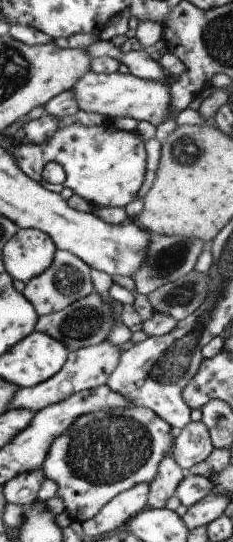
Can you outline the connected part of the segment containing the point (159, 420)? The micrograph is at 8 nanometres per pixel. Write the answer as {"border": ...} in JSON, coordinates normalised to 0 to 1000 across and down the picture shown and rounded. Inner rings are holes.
{"border":[[[554,749],[536,755],[369,762],[335,769],[309,790],[266,799],[266,804],[215,821],[185,865],[197,882],[245,893],[249,917],[275,924],[296,956],[318,963],[361,965],[416,954],[515,910],[571,902],[601,891],[652,893],[678,878],[678,862],[695,847],[712,843],[755,810],[760,795],[704,771],[627,751]]]}

